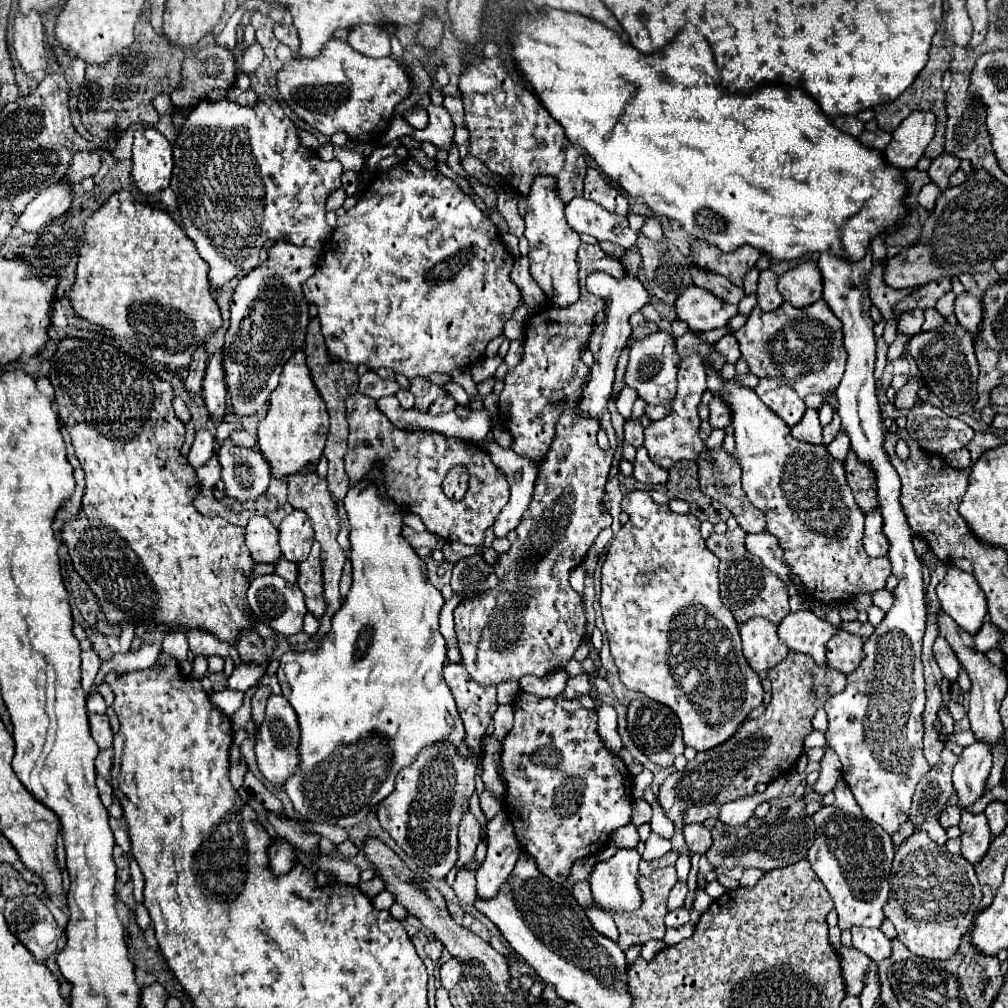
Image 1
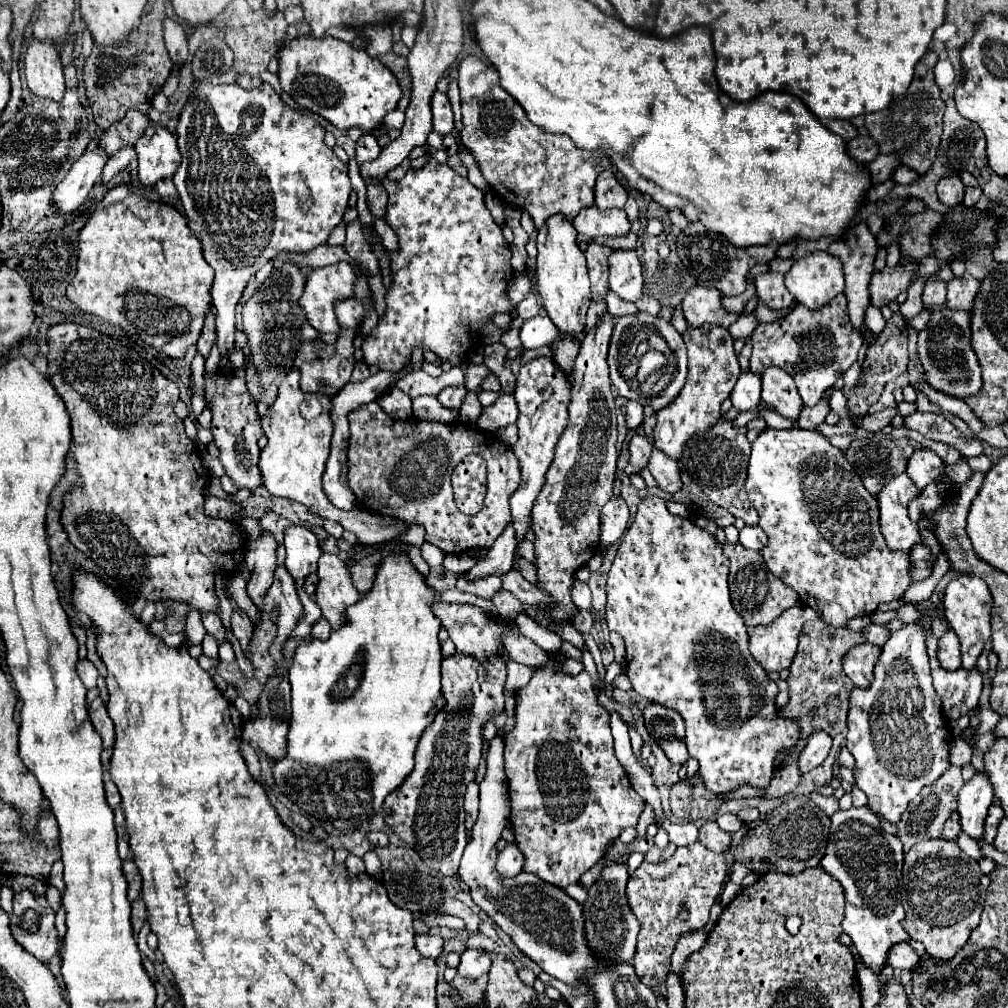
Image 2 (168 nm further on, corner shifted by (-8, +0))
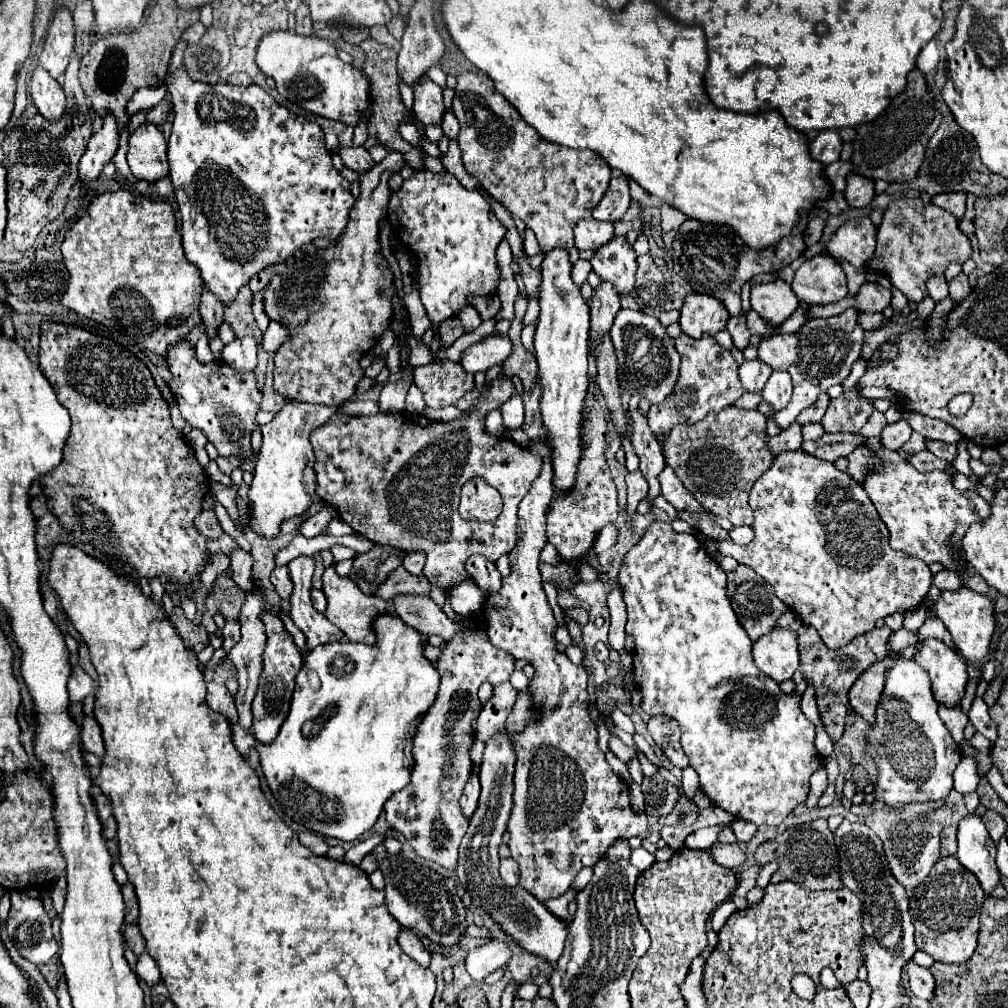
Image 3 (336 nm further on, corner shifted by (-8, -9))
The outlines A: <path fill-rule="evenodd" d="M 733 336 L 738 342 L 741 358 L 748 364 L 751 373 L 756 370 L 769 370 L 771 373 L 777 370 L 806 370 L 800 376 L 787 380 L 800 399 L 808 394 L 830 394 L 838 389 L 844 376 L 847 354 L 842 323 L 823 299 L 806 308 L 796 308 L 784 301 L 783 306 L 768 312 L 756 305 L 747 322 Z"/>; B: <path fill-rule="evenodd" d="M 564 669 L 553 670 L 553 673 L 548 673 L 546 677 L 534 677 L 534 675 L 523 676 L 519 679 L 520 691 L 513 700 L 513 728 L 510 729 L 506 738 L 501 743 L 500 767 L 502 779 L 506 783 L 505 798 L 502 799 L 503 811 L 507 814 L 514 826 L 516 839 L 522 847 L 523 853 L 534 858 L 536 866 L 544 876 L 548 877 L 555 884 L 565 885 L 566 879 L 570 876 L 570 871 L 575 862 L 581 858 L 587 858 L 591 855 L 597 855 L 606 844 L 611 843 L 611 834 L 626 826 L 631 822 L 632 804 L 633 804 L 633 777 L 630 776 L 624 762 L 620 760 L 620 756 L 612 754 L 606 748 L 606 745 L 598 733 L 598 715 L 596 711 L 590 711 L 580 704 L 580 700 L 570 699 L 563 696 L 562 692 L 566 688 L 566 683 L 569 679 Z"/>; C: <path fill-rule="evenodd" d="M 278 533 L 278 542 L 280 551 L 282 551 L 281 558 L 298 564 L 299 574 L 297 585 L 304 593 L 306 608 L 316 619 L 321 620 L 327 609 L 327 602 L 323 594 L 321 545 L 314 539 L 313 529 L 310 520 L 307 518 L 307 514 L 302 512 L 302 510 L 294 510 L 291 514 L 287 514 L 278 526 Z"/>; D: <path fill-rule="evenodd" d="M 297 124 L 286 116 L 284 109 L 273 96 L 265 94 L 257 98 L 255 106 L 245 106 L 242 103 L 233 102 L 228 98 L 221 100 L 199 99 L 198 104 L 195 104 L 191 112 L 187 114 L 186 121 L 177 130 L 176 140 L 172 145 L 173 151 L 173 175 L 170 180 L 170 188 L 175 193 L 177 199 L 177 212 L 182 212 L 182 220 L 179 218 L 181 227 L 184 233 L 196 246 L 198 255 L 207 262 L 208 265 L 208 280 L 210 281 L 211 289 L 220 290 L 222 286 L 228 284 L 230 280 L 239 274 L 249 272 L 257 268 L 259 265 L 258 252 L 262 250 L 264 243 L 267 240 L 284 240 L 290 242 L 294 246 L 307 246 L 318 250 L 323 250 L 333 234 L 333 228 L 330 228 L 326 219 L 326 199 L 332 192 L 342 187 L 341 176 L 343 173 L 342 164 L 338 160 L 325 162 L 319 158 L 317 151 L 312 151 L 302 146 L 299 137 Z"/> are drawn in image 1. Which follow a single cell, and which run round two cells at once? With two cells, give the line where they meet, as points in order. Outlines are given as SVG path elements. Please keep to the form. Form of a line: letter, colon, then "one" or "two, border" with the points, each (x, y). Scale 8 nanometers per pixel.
A: one
B: two, border (520, 691), (523, 690), (541, 697), (561, 695)
C: two, border (314, 540), (309, 554), (304, 560), (297, 563)
D: one

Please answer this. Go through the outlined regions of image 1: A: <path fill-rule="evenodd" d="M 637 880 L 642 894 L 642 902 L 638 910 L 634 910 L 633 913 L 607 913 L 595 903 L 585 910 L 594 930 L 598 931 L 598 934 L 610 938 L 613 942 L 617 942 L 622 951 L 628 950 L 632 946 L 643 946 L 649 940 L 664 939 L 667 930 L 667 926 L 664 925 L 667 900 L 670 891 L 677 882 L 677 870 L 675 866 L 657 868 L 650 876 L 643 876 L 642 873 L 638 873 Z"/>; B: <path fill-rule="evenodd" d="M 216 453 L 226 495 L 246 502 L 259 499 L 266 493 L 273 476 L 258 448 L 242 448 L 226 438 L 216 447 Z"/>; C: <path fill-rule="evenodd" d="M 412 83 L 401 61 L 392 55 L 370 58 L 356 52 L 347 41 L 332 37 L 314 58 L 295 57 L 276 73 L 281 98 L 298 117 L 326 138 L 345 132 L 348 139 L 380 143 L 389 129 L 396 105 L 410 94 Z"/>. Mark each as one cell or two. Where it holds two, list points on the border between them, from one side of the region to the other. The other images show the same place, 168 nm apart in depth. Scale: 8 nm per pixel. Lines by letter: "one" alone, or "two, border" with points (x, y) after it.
A: two, border (612, 913), (611, 916), (618, 933), (617, 941)
B: one
C: one

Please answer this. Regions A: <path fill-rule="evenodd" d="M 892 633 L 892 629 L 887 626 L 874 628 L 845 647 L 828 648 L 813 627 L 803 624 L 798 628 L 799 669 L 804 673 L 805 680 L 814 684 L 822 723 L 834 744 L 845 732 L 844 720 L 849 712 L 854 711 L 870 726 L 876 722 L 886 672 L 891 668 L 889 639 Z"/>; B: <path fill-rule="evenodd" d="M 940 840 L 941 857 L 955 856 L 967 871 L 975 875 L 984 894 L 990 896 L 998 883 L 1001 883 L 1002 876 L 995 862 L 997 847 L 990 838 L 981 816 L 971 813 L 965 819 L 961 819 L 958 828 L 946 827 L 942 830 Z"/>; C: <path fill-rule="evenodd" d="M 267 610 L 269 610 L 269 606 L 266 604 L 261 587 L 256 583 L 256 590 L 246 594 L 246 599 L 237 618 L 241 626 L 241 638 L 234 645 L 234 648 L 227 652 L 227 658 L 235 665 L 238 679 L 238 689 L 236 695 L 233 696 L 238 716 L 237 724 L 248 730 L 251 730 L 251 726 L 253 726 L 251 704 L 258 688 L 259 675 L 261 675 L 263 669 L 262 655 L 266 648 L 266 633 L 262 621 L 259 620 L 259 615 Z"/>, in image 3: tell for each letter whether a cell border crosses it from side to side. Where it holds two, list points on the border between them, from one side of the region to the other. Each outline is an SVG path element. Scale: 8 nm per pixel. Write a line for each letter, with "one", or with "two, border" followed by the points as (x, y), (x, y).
A: two, border (889, 658), (883, 658), (874, 662), (849, 688), (847, 695), (852, 710)
B: two, border (957, 828), (956, 842), (955, 856)
C: one

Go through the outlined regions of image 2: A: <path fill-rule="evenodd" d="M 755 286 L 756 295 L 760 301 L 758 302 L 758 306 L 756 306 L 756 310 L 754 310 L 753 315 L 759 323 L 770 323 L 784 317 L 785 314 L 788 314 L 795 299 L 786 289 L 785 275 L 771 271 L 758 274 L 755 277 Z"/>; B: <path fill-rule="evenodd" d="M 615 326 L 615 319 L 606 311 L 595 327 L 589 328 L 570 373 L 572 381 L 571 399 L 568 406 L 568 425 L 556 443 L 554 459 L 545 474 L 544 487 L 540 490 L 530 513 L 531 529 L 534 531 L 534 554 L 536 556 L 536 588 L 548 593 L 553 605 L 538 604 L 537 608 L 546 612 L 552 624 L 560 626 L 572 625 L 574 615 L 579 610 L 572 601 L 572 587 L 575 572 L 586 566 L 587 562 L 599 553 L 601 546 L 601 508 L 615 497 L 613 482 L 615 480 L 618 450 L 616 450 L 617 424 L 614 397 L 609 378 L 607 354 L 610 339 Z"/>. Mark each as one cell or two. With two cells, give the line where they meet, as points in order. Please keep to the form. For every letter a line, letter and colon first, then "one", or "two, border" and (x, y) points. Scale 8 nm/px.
A: two, border (760, 301), (770, 309), (783, 310), (788, 306), (790, 307)
B: one

